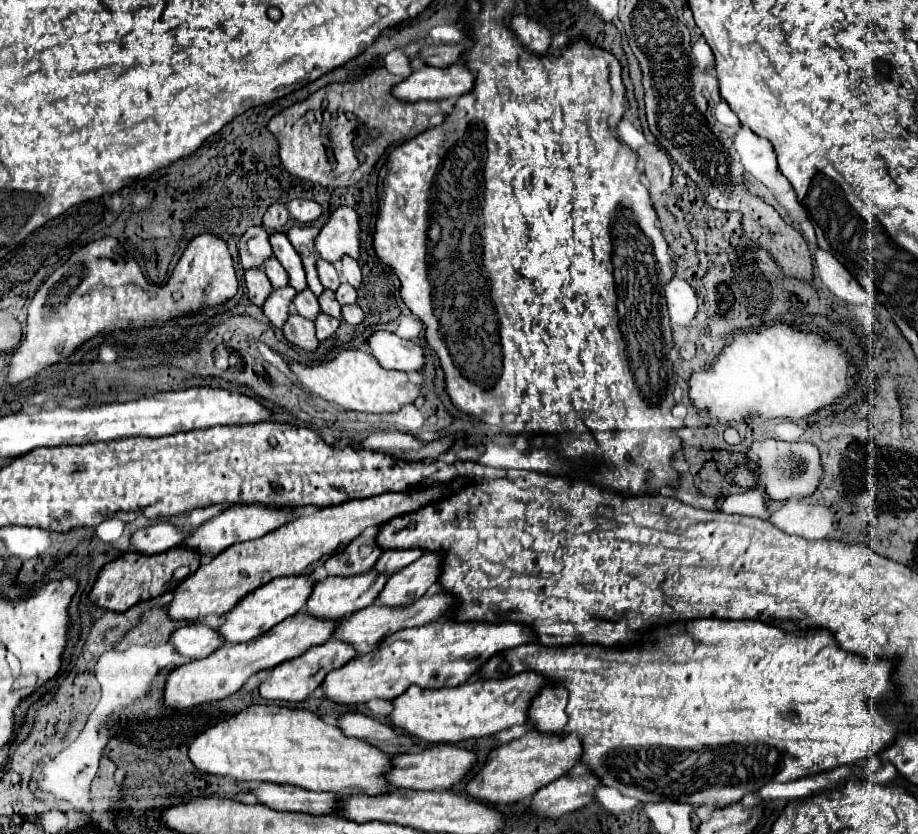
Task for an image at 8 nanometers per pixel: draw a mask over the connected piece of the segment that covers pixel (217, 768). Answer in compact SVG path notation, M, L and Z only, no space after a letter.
M249 705L199 733L189 747L189 759L205 773L243 781L271 781L257 783L249 789L249 793L253 793L263 805L271 809L303 811L311 815L331 813L337 799L333 793L377 795L391 789L391 785L381 779L381 773L391 767L389 755L373 749L365 741L345 737L339 727L323 723L307 709Z

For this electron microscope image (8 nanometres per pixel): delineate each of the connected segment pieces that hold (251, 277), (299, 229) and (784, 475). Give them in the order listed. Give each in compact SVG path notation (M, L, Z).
M245 269L245 285L249 291L249 299L261 307L261 301L265 301L265 297L269 295L271 283L267 279L267 275L263 273L263 269Z
M293 225L289 227L287 231L287 239L291 241L291 245L297 249L301 261L303 261L303 269L305 269L305 275L307 275L307 285L309 289L317 295L321 293L323 285L317 277L317 271L315 271L315 247L313 247L313 237L319 233L317 227L313 225Z
M767 439L767 441L753 443L751 451L761 455L765 481L761 481L761 477L757 477L747 465L735 467L727 477L733 479L737 485L743 485L743 487L751 487L751 485L763 487L765 493L775 501L807 497L813 493L813 489L817 489L817 481L821 481L821 477L823 477L823 469L819 463L819 451L811 443L785 443L785 441Z

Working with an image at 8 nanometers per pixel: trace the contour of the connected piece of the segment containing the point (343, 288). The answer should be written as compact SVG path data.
M341 283L339 289L335 291L335 297L337 297L337 301L339 301L341 305L345 305L345 303L355 303L355 299L357 299L357 291L355 291L351 285Z

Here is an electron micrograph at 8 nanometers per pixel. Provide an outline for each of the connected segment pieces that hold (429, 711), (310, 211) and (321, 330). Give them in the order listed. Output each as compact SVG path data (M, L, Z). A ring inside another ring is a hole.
M525 671L507 679L475 679L461 683L457 687L445 689L421 689L409 687L407 693L395 697L389 721L393 727L403 729L411 737L419 737L427 743L457 743L471 737L487 737L497 731L509 729L513 725L523 725L527 721L525 713L533 695L541 689L545 679L533 671Z
M293 199L287 203L291 217L299 223L311 223L321 215L321 205L309 199Z
M323 311L315 317L317 339L327 339L327 337L331 337L331 335L337 331L337 327L339 327L339 319L335 319L335 317L331 317L331 315L323 313Z

